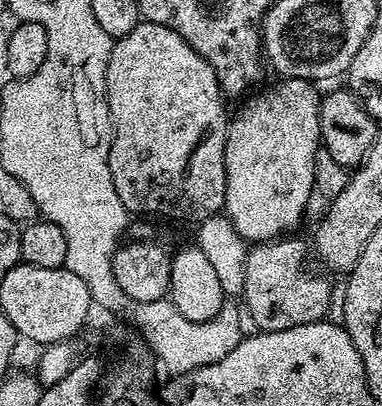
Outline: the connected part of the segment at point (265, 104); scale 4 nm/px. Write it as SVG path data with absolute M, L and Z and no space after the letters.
M283 78L276 86L271 86L260 94L252 93L242 103L244 106L240 108L239 115L236 118L234 115L228 121L225 140L227 187L223 210L225 217L247 244L273 242L284 237L288 232L294 231L291 229L302 220L303 213L307 210L307 201L310 200L311 189L315 186L315 153L320 153L321 150L321 94L315 90L318 89L306 78Z

